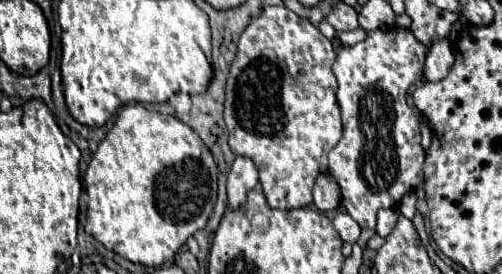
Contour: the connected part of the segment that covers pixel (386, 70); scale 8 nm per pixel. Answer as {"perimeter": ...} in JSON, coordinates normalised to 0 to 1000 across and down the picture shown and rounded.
{"perimeter":[[[811,102],[739,109],[731,146],[711,153],[699,175],[675,175],[663,234],[663,270],[675,299],[671,380],[683,431],[683,504],[655,555],[655,635],[679,686],[679,752],[703,788],[719,832],[747,832],[747,796],[759,759],[783,759],[811,701],[823,701],[843,664],[843,584],[835,438],[807,365],[819,307],[843,285],[843,226],[851,175],[827,146]]]}

